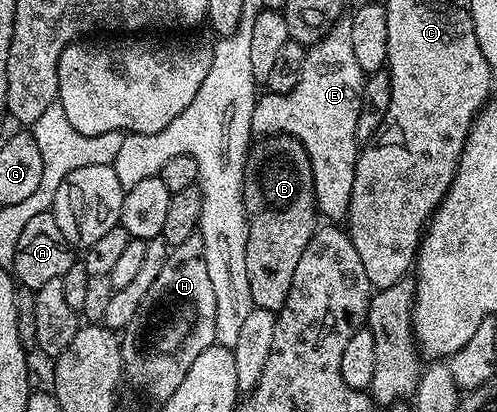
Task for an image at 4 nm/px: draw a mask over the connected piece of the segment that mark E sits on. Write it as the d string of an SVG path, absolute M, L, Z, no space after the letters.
M343 16L320 41L309 47L304 64L297 70L296 88L287 94L263 93L255 97L252 108L251 135L290 134L308 152L314 177L314 204L326 220L345 219L352 196L352 180L356 176L356 160L360 143L356 136L356 120L360 120L360 104L367 74L360 68L352 49L352 20Z

